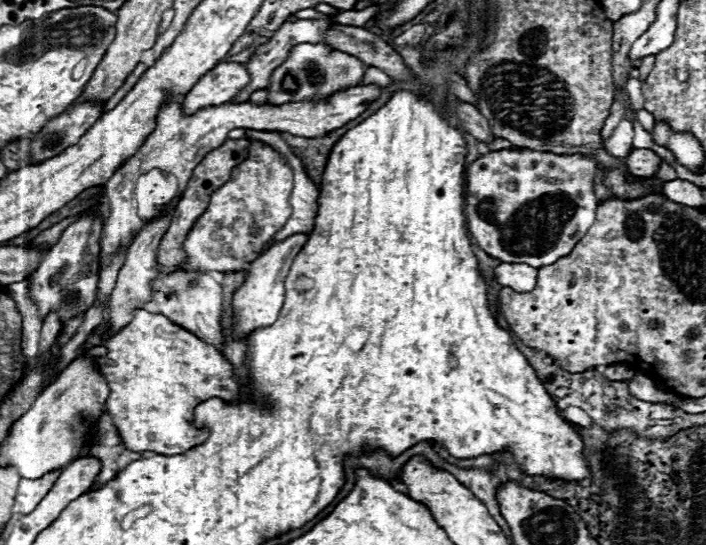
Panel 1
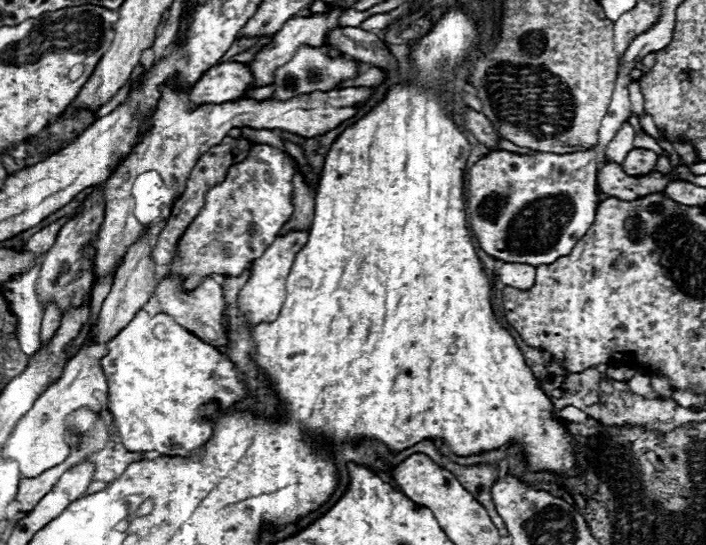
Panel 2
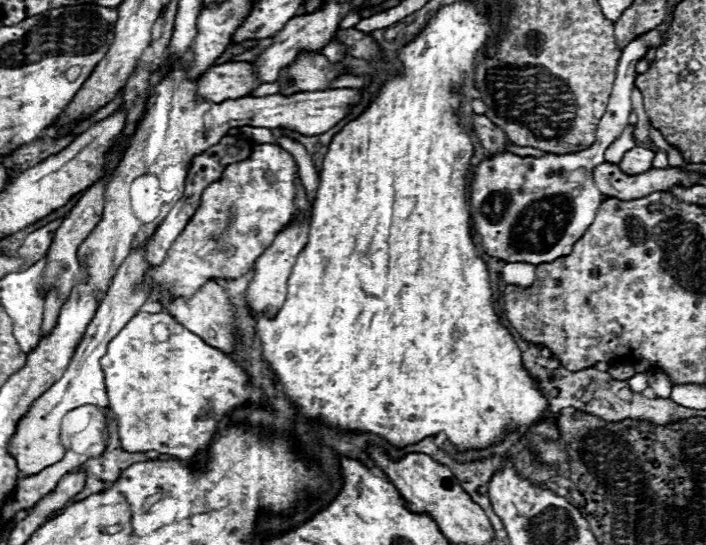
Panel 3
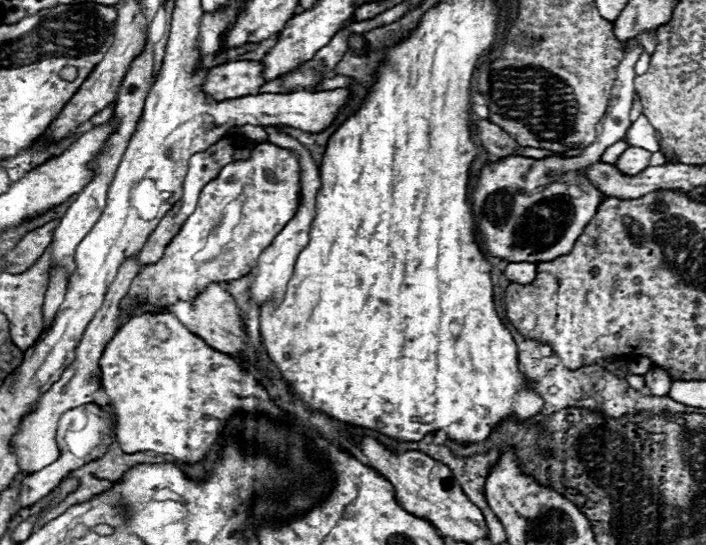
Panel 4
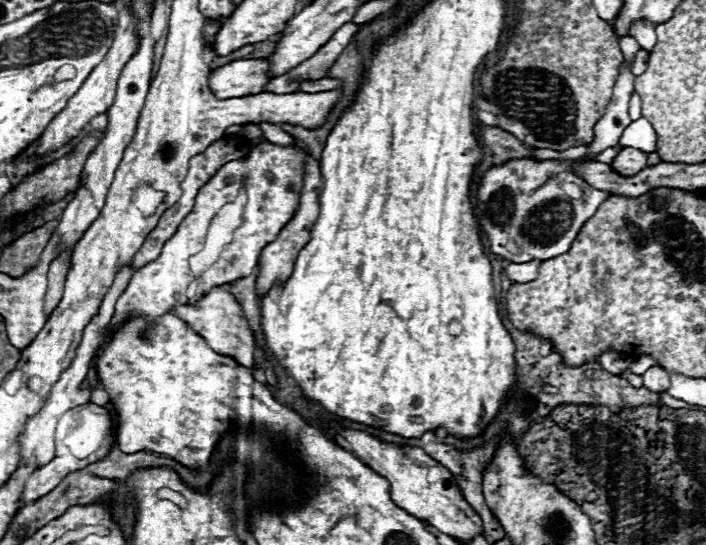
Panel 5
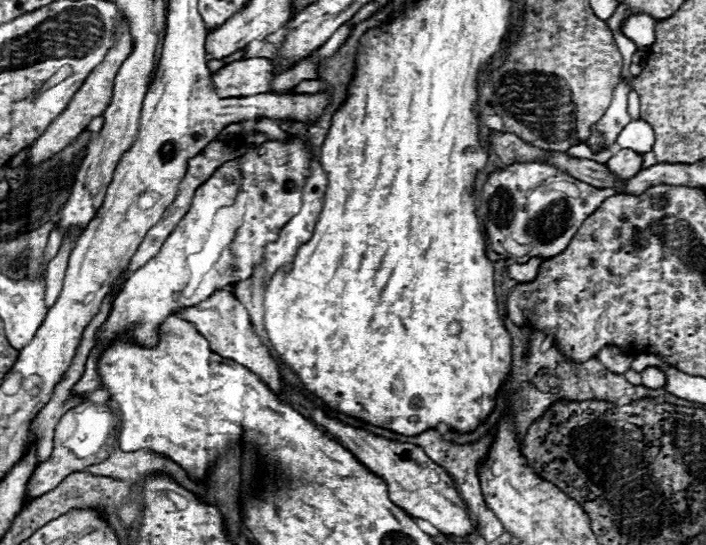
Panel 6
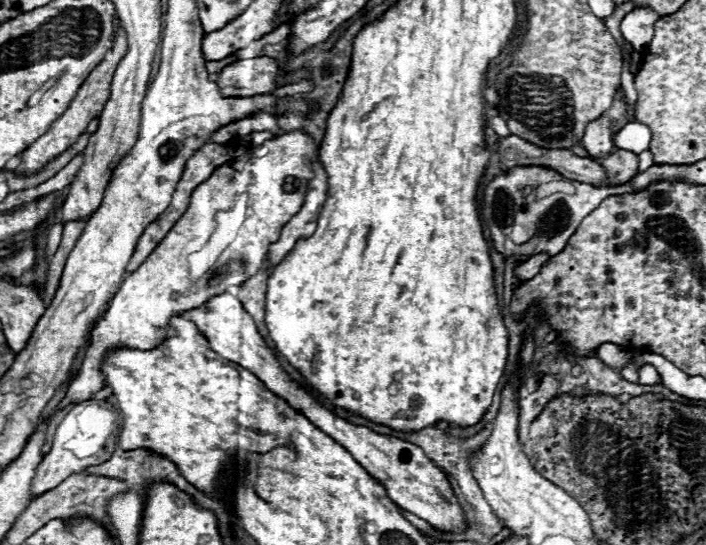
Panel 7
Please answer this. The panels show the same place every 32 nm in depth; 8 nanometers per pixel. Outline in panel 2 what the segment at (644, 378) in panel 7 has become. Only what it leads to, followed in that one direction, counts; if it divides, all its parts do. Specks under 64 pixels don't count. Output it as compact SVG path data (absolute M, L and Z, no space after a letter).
M650 376L650 380L652 380L652 388L656 390L656 392L660 392L662 396L670 396L672 394L672 388L670 388L670 384L668 384L668 378L664 378L664 376Z

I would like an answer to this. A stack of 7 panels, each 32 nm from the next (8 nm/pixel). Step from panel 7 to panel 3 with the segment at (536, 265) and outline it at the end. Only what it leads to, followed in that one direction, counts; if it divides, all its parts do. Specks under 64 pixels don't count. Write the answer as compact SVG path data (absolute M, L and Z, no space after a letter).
M506 263L504 268L500 270L500 276L506 284L514 284L514 286L520 286L520 288L528 288L532 286L534 282L534 274L536 274L536 268L532 264L528 263Z

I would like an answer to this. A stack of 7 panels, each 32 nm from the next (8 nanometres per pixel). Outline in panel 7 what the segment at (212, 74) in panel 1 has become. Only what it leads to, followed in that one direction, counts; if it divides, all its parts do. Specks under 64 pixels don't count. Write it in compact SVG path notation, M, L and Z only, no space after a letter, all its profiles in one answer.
M260 56L260 58L250 58L250 60L236 60L228 64L226 68L220 70L220 76L216 80L216 86L222 96L260 96L260 94L270 94L274 90L274 82L280 76L280 64L274 58Z

